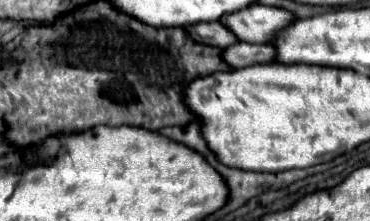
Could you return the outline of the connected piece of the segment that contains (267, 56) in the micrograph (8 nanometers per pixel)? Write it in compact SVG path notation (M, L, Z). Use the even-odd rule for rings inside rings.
M231 44L229 48L221 50L221 60L233 68L245 68L251 64L273 62L273 48L267 44Z

